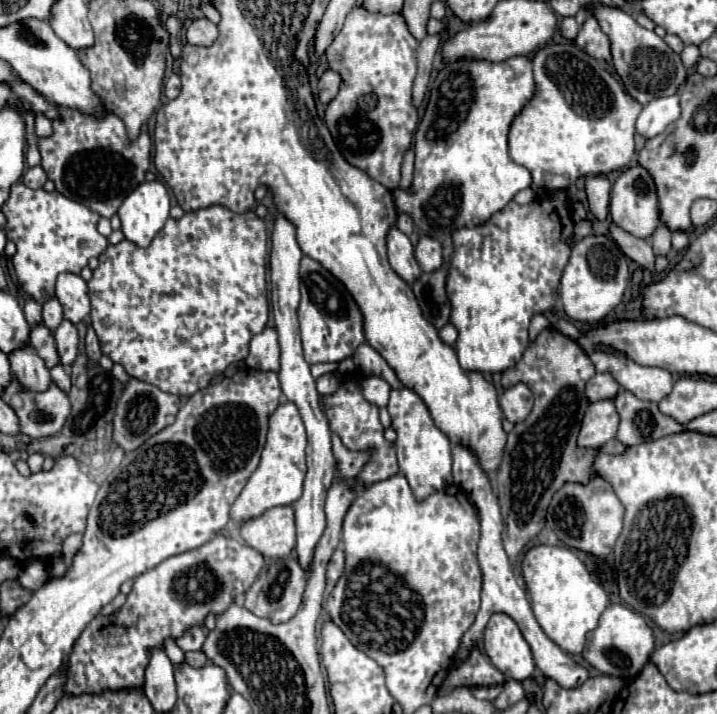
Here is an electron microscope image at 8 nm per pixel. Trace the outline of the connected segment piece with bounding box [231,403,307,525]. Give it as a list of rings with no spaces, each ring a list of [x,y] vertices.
[[[295,403],[279,405],[269,419],[269,433],[267,433],[265,449],[261,453],[261,463],[231,507],[231,519],[235,523],[241,525],[245,521],[261,517],[265,509],[271,509],[275,505],[293,505],[301,497],[303,479],[307,473],[305,443],[307,443],[305,429]]]

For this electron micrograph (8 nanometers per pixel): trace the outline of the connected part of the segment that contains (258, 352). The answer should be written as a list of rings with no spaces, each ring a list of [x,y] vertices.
[[[265,327],[259,335],[255,335],[249,343],[249,355],[245,359],[247,367],[261,371],[279,371],[279,341],[277,331],[273,327]]]

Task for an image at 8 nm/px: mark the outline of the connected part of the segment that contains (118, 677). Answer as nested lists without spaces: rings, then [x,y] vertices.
[[[217,535],[199,549],[167,557],[155,569],[135,579],[127,603],[113,617],[95,617],[77,639],[67,661],[67,693],[99,693],[103,689],[141,687],[147,649],[163,647],[167,637],[181,637],[191,625],[203,625],[207,613],[223,613],[237,595],[245,593],[265,567],[255,549]]]

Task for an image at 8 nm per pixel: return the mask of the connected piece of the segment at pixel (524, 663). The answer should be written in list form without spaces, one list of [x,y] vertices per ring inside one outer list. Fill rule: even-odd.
[[[495,613],[489,619],[483,633],[483,649],[507,679],[523,681],[535,671],[535,661],[527,641],[517,623],[505,613]]]

